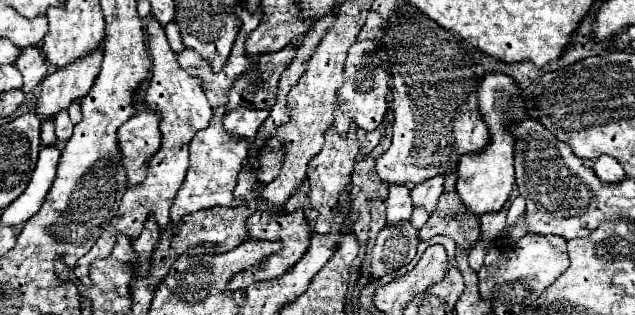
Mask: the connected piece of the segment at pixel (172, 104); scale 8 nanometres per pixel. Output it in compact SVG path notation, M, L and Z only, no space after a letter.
M152 20L148 24L148 46L152 50L152 80L150 80L150 86L146 90L146 108L152 108L152 110L158 110L160 116L162 116L162 122L160 122L160 132L162 132L162 148L160 152L150 160L150 170L148 170L148 176L144 182L136 184L136 186L128 186L124 198L122 198L122 206L112 222L112 228L110 232L112 234L102 234L100 240L96 240L94 248L82 256L78 262L76 262L76 268L74 268L74 274L76 278L84 284L84 286L90 286L92 280L90 280L90 264L96 260L96 258L106 258L110 256L110 250L114 250L114 244L116 244L116 234L126 234L130 240L136 240L144 228L144 220L148 220L150 214L154 214L154 220L158 222L160 230L164 230L170 222L170 206L172 206L172 200L180 188L180 184L184 182L184 176L186 176L186 168L188 168L188 144L192 140L192 136L206 128L210 124L210 118L212 118L212 108L204 96L204 90L202 90L202 80L200 78L194 78L194 76L188 76L180 64L176 62L176 54L172 52L168 40L166 40L166 34L164 34L164 28L160 26L160 22Z

